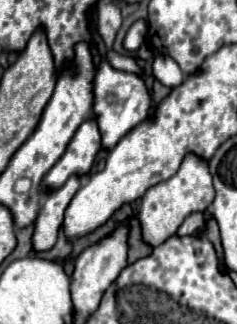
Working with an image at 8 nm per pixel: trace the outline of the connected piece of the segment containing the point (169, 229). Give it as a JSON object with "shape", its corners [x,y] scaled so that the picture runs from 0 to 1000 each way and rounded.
{"shape":[[[793,472],[734,546],[633,577],[608,596],[582,651],[582,670],[599,682],[599,725],[616,731],[616,744],[633,744],[633,756],[667,762],[743,719],[743,707],[793,664],[878,645],[895,620],[903,620],[903,577],[895,577],[895,540],[878,528],[878,497],[819,472]]]}

